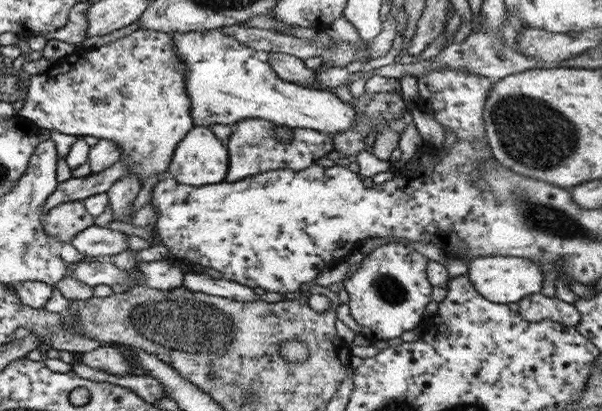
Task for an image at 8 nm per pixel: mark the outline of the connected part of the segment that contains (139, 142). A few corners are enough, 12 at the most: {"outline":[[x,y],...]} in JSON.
{"outline":[[138,28],[31,76],[17,114],[169,172],[194,128],[174,37]]}

